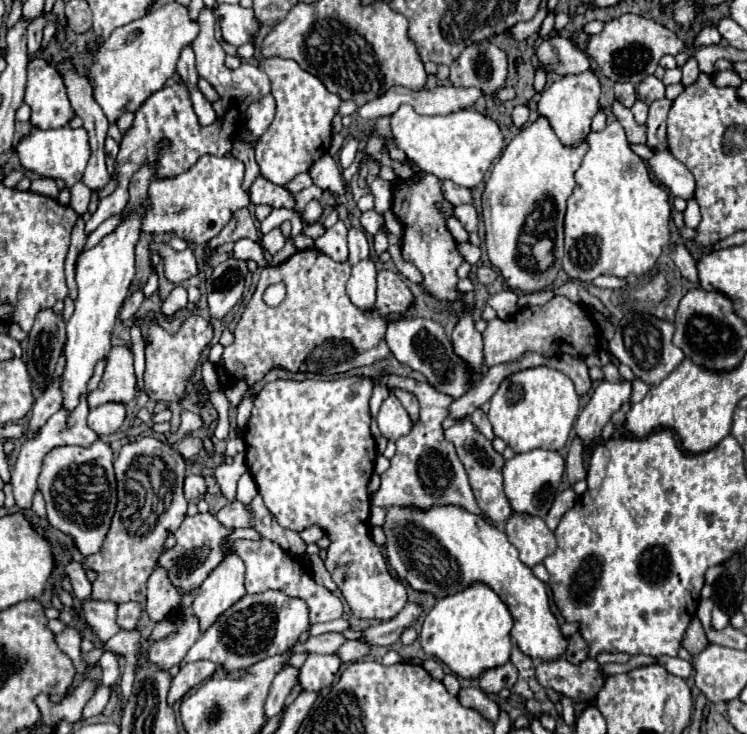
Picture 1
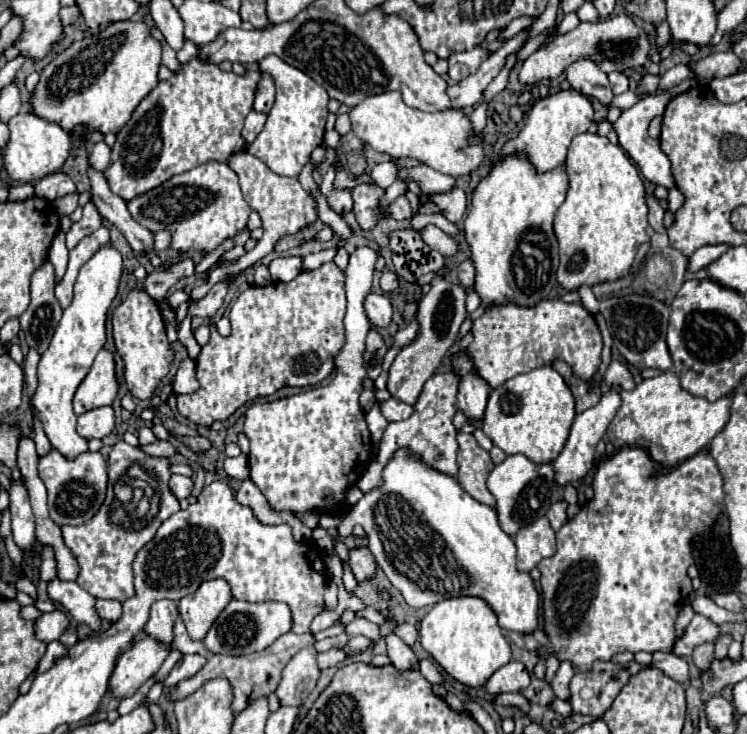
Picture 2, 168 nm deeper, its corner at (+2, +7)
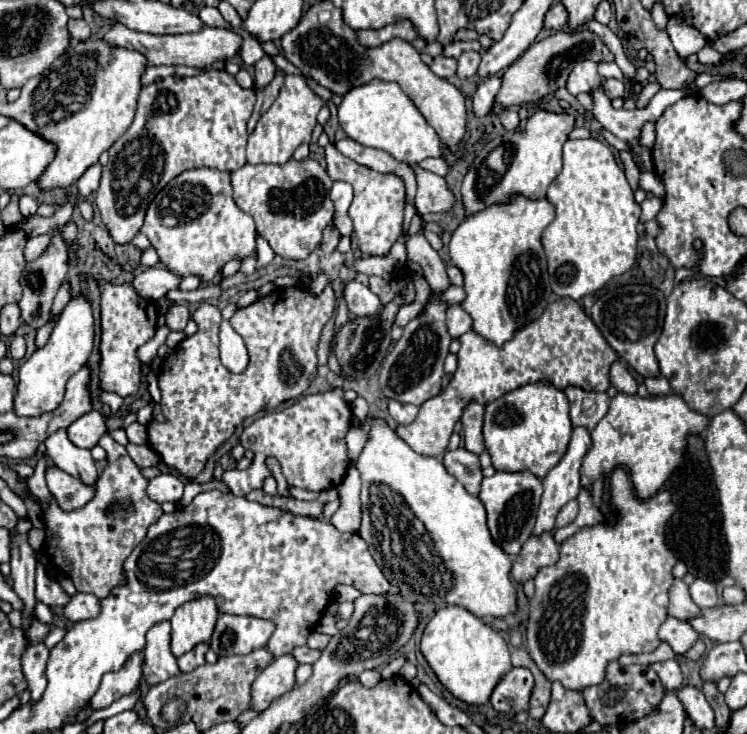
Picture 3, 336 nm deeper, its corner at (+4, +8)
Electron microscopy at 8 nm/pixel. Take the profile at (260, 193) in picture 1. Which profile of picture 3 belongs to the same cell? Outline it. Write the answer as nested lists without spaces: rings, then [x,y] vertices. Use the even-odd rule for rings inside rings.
[[[292,158],[286,164],[246,164],[230,172],[230,184],[236,206],[254,218],[258,234],[270,244],[274,254],[286,260],[308,258],[320,246],[324,228],[332,226],[332,180],[326,168],[314,158]]]

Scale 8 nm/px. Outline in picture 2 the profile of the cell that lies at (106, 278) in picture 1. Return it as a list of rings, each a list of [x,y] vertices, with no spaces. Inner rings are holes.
[[[106,243],[100,247],[82,267],[74,283],[74,299],[64,309],[64,315],[54,331],[48,351],[38,363],[38,391],[34,395],[34,411],[40,413],[44,431],[54,449],[64,457],[72,459],[88,451],[88,443],[76,431],[76,413],[72,409],[72,399],[78,385],[86,379],[94,357],[106,343],[106,313],[116,299],[118,285],[122,277],[122,253]]]

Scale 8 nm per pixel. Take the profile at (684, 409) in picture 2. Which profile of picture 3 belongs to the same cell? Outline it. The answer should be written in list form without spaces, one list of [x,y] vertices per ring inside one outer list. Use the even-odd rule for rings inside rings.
[[[618,394],[612,398],[608,414],[592,430],[592,448],[586,452],[580,468],[580,486],[592,494],[592,484],[604,476],[608,478],[612,470],[626,468],[630,482],[634,486],[636,498],[652,498],[674,468],[682,462],[686,448],[686,436],[698,434],[710,418],[690,410],[680,396],[666,398],[640,398]]]

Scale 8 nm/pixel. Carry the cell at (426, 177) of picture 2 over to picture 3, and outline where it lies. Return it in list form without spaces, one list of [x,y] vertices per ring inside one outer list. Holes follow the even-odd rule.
[[[350,138],[336,140],[334,146],[336,146],[336,150],[338,150],[340,154],[344,154],[346,158],[352,158],[354,162],[358,162],[358,164],[362,164],[362,166],[368,166],[368,168],[372,168],[372,170],[376,170],[376,172],[394,172],[394,174],[398,174],[398,176],[406,182],[406,199],[402,229],[404,232],[407,232],[412,218],[416,215],[414,205],[416,178],[414,178],[412,168],[410,168],[408,164],[404,164],[404,162],[394,160],[390,154],[386,154],[386,152],[382,152],[382,150],[362,146],[362,144],[358,144],[358,142],[350,140]]]

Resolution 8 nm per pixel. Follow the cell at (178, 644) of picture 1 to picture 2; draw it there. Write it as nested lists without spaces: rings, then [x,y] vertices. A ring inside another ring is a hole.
[[[146,637],[124,651],[110,677],[110,689],[116,697],[130,697],[146,683],[172,651],[172,645],[162,645],[154,637]]]

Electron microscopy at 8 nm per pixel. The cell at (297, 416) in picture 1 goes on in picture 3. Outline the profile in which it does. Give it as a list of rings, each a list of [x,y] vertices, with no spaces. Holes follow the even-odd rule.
[[[342,390],[304,396],[282,412],[270,412],[254,420],[248,428],[244,428],[240,436],[240,444],[254,450],[256,454],[252,466],[242,472],[226,470],[222,474],[222,480],[230,486],[234,496],[246,496],[252,488],[262,488],[268,474],[264,460],[266,456],[274,456],[280,462],[288,484],[296,488],[322,492],[330,486],[338,486],[348,470],[344,436],[350,426],[350,416],[352,412],[348,402],[344,402],[342,398]]]

